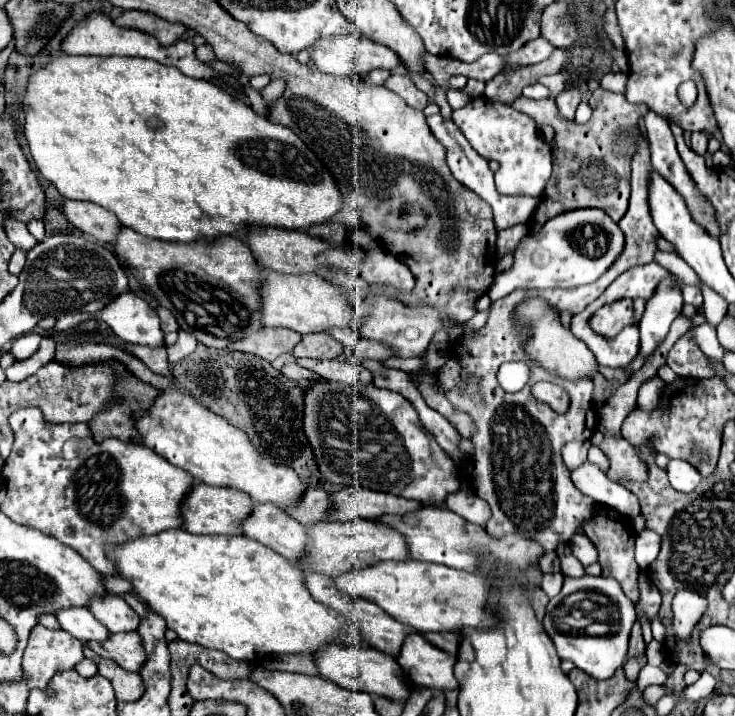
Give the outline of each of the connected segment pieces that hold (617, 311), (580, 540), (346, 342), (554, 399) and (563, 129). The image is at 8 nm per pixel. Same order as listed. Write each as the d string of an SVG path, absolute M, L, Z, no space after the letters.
M624 298L620 302L612 302L608 306L602 306L600 310L594 312L590 318L590 328L604 336L604 338L614 338L620 334L622 328L634 324L634 306L630 298Z
M576 532L576 536L572 536L572 540L570 540L570 546L572 546L572 552L576 554L576 558L584 566L597 561L597 550L594 548L594 544L588 540L588 537L584 536L584 532Z
M332 328L332 330L330 330L330 334L332 334L336 340L340 340L340 344L342 344L342 346L344 346L344 350L346 350L346 354L350 354L350 352L356 348L358 340L360 340L360 336L358 336L356 332L352 332L352 330Z
M538 382L532 386L532 394L536 400L542 400L550 404L556 412L564 412L568 408L568 392L562 390L560 386L554 386L550 382Z
M596 88L588 100L592 108L592 118L586 124L566 120L552 98L532 100L520 96L512 106L518 112L532 116L538 124L550 124L556 130L554 142L554 170L544 188L540 204L530 220L530 232L544 226L546 220L576 208L600 208L618 222L628 210L630 198L630 156L618 154L614 150L618 126L628 126L628 130L638 130L638 120L648 112L646 104L632 104L624 94L616 94L604 88Z

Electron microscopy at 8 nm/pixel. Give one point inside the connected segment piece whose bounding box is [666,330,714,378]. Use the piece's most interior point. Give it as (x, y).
(685, 358)

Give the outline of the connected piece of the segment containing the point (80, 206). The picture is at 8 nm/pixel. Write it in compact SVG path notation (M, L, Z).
M66 200L64 214L70 220L70 224L74 224L78 230L94 236L98 242L104 242L104 244L114 244L122 228L116 214L106 212L104 208L90 202Z

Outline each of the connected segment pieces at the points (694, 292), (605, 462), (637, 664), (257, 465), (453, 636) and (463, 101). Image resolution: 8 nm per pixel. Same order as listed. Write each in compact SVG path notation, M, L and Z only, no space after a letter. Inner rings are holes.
M680 282L680 286L682 286L682 294L684 294L684 302L686 302L686 304L694 304L694 306L700 306L700 304L702 304L700 288L696 288L696 286L686 286L686 284L682 284L682 282Z
M592 445L588 451L588 461L600 466L603 472L607 472L610 462L606 455L596 446Z
M636 658L636 660L630 660L626 666L624 666L624 674L630 682L636 682L638 678L638 672L646 666L646 660L644 658Z
M170 388L164 390L160 398L156 398L156 404L150 410L152 412L148 412L148 416L142 416L136 422L144 444L174 466L190 472L196 482L236 488L246 492L254 502L268 502L278 506L280 510L294 506L306 492L306 484L296 476L292 468L272 464L268 458L260 456L260 452L252 448L248 434L228 424L214 412L206 410L194 398Z
M458 632L424 634L424 638L426 638L430 644L434 644L434 646L442 648L444 652L448 652L448 654L452 654L452 656L456 656L456 654L458 654L458 646L460 646L460 638L458 638Z
M456 89L448 90L446 99L453 110L460 109L468 103L468 97L466 98L466 95L462 91Z

